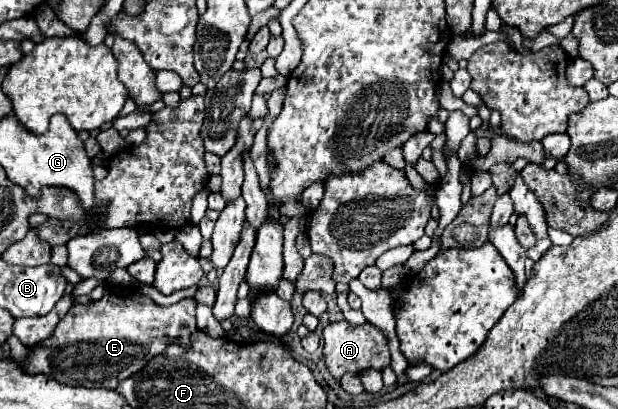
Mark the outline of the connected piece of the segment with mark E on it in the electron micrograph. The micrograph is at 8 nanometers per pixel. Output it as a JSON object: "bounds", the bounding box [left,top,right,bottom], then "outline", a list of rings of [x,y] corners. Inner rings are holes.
{"bounds":[18,284,196,390],"outline":[[[110,284],[100,300],[74,304],[58,322],[54,334],[46,338],[42,346],[34,346],[34,350],[30,350],[26,360],[18,366],[30,370],[30,374],[44,372],[68,386],[114,390],[124,378],[138,372],[150,358],[164,352],[166,336],[180,338],[182,346],[186,346],[190,334],[196,330],[194,304],[194,298],[186,298],[164,308],[154,304],[150,298],[146,302],[142,292],[136,288]]]}

